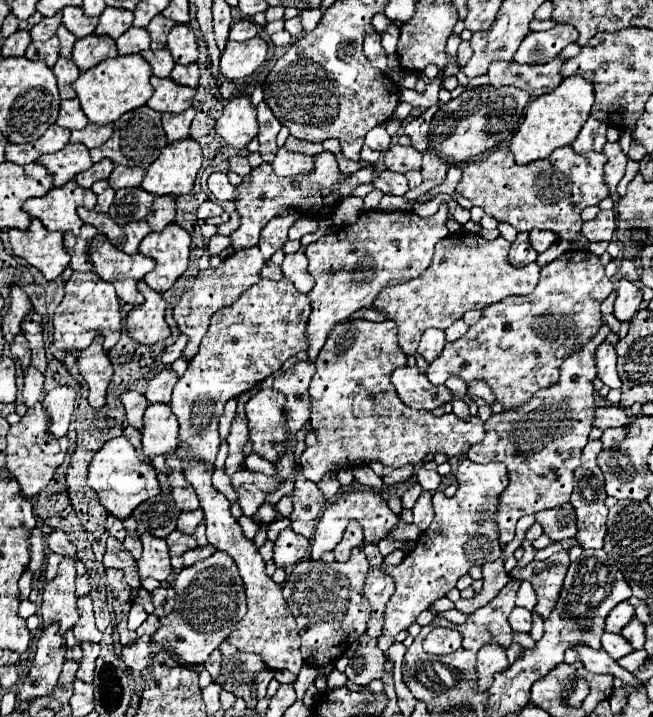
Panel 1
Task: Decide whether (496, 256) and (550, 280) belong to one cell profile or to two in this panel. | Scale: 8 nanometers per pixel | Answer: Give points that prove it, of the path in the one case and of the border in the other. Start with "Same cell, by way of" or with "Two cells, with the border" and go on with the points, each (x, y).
Two cells, with the border (482, 311), (487, 306), (492, 306), (505, 298), (526, 296), (534, 292), (539, 283), (541, 267)

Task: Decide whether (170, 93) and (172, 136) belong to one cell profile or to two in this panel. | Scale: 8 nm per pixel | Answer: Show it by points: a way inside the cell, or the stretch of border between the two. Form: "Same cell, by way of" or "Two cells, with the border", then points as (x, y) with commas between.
Two cells, with the border (162, 113), (170, 112), (171, 114), (180, 114), (181, 112), (185, 112), (185, 110), (188, 110), (189, 108), (193, 107)

